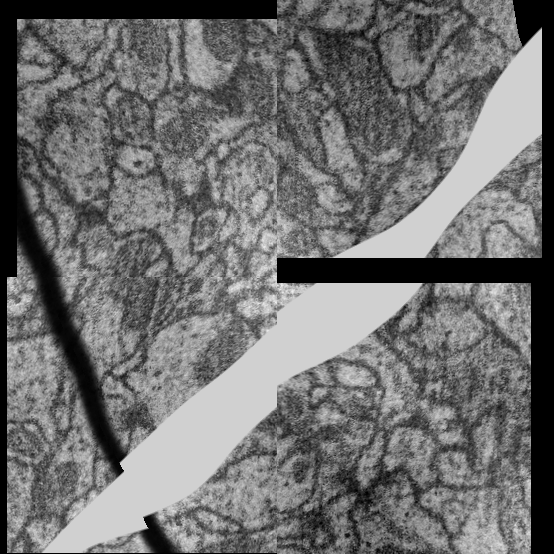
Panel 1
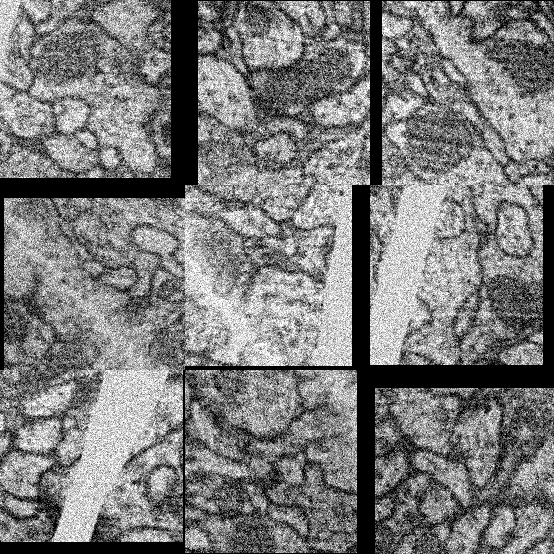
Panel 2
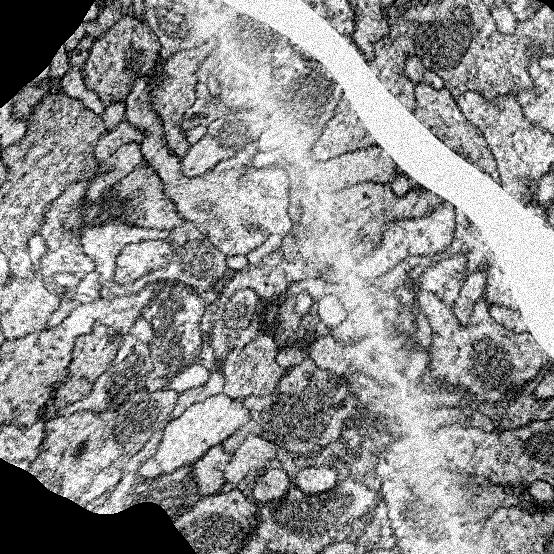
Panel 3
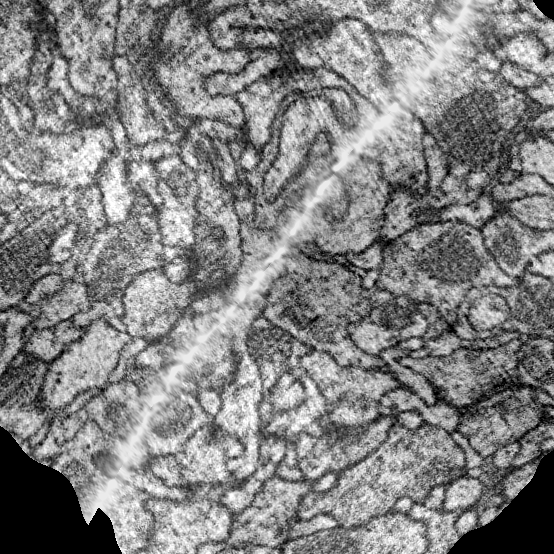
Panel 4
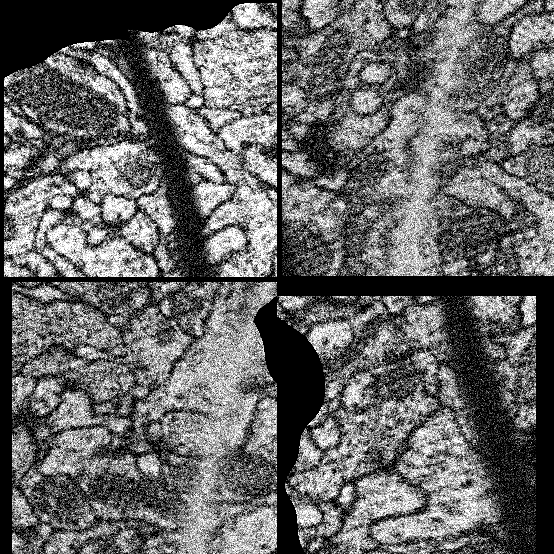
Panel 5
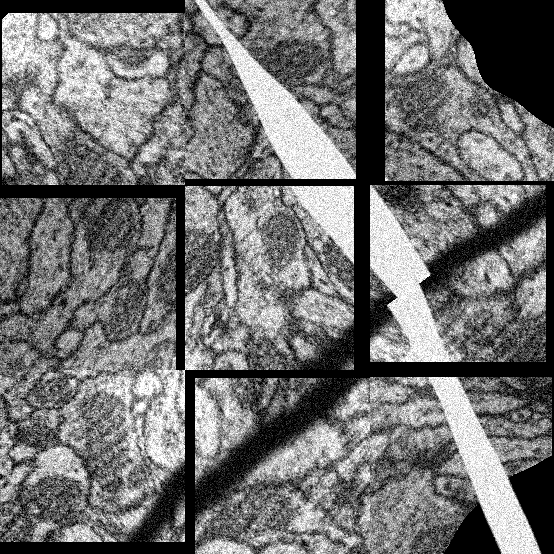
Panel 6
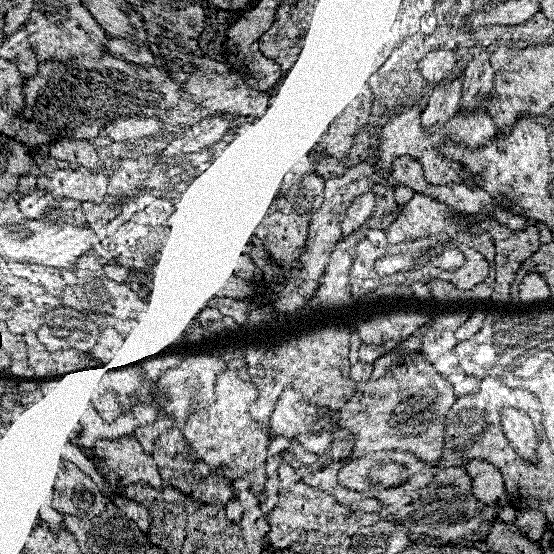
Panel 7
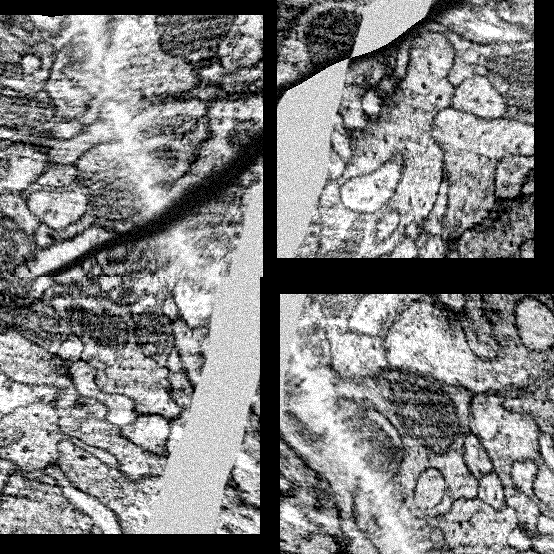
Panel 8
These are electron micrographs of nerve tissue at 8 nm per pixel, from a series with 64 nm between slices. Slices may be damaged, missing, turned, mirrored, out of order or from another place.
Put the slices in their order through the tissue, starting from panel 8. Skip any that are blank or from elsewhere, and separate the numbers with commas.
8, 5, 3, 4, 7, 1, 2, 6

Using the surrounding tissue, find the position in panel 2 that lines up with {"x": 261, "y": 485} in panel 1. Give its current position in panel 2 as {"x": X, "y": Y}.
{"x": 439, "y": 269}

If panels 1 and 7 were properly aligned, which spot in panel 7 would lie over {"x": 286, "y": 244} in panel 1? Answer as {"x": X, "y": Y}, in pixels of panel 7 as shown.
{"x": 299, "y": 222}

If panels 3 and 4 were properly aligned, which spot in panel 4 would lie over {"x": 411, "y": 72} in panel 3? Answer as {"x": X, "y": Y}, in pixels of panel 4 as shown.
{"x": 439, "y": 166}

